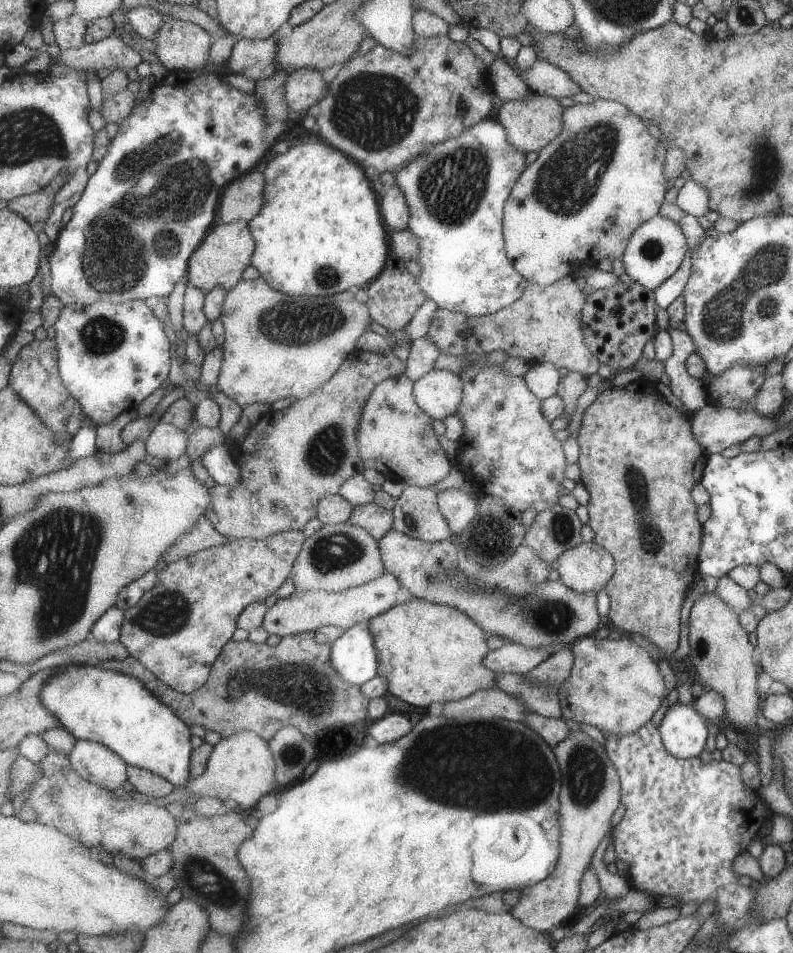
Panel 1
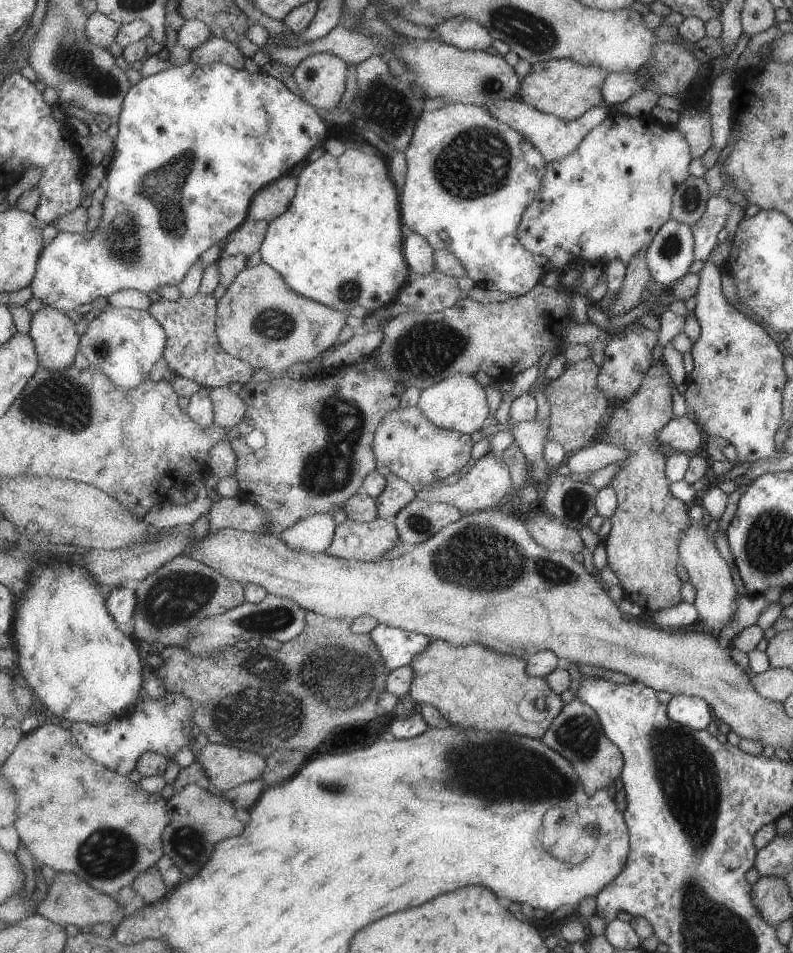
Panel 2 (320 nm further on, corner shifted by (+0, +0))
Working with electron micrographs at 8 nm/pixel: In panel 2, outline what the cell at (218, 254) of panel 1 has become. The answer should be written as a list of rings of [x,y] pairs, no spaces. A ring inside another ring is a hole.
[[[247,218],[228,238],[219,258],[223,258],[225,255],[245,254],[248,257],[255,254],[265,242],[269,225],[270,221],[252,221]]]

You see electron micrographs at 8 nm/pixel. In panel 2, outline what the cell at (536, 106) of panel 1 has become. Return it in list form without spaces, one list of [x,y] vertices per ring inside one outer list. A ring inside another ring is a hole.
[[[551,59],[544,63],[533,63],[522,80],[519,98],[527,106],[552,114],[561,120],[573,120],[591,107],[605,106],[601,88],[608,72],[595,65],[582,65],[569,59]]]

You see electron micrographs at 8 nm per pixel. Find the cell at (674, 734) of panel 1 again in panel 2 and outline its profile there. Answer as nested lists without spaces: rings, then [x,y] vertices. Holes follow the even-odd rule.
[[[673,695],[667,704],[667,716],[686,729],[700,731],[709,725],[707,702],[694,695]]]

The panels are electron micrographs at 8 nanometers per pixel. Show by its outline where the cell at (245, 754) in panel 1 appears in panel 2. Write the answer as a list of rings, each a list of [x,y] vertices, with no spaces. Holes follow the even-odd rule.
[[[208,742],[197,760],[205,767],[210,782],[223,793],[246,782],[263,778],[268,758],[221,743]]]

